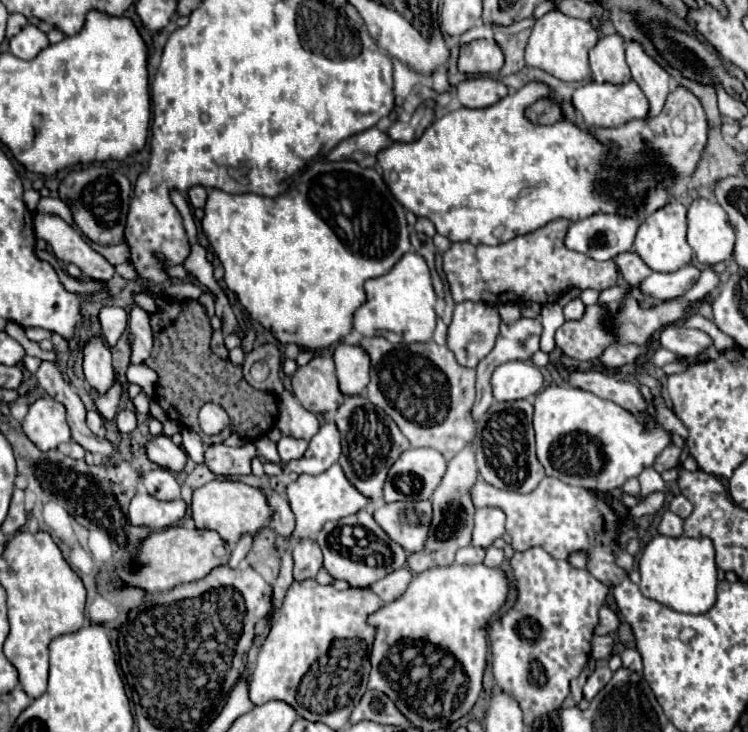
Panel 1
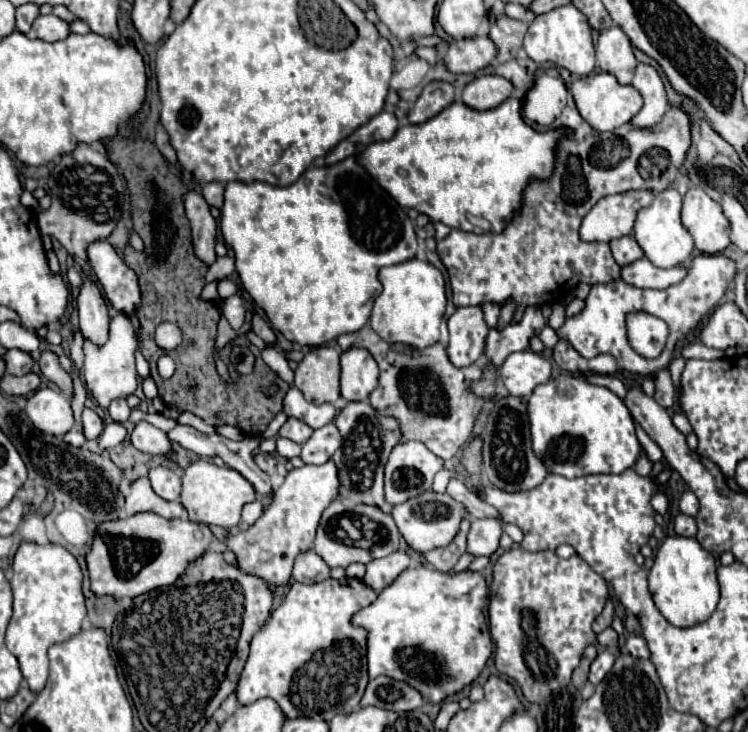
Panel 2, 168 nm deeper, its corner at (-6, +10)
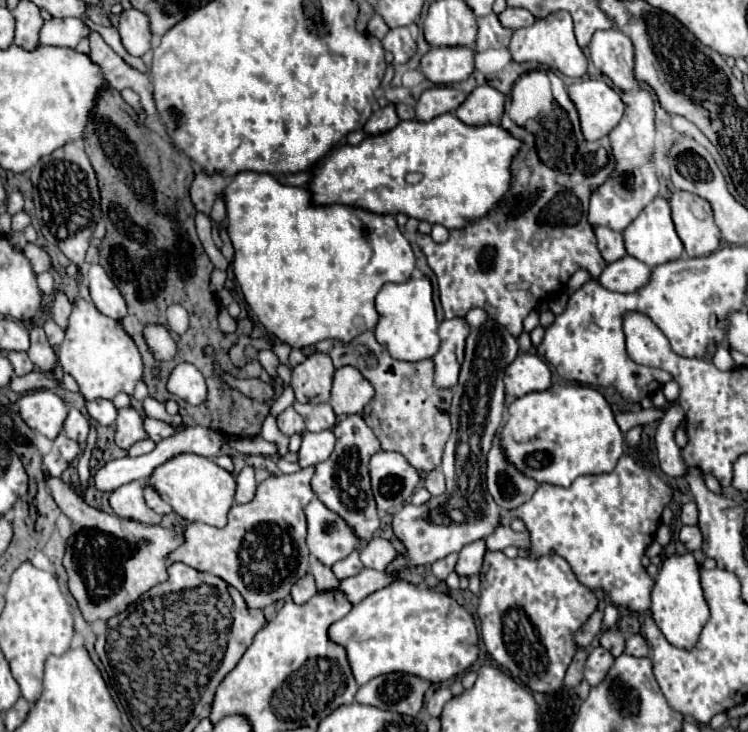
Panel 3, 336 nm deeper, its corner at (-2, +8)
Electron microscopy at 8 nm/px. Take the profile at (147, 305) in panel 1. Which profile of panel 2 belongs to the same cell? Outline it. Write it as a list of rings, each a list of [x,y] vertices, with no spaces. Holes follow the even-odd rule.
[[[107,241],[91,243],[87,255],[107,301],[113,305],[113,309],[131,315],[139,307],[141,299],[137,275],[123,263]]]

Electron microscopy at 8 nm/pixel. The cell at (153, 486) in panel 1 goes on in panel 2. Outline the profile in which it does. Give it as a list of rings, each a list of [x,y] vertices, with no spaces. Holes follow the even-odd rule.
[[[155,467],[149,471],[149,481],[153,491],[165,501],[177,501],[181,491],[181,477],[169,467]]]

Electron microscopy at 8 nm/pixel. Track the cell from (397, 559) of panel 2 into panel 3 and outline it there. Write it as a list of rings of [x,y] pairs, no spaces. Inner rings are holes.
[[[371,539],[365,549],[361,551],[361,561],[365,567],[375,569],[375,571],[385,571],[395,559],[397,559],[397,549],[387,541],[387,539]]]

